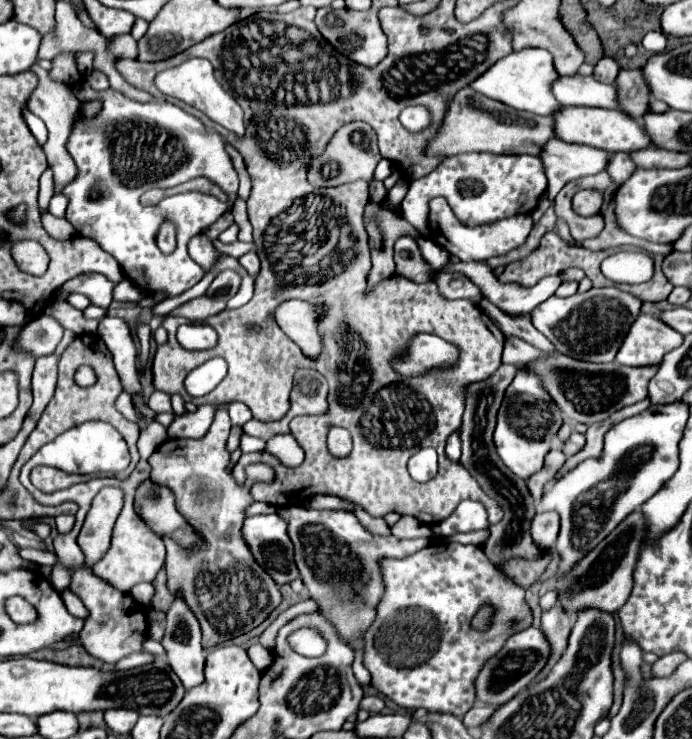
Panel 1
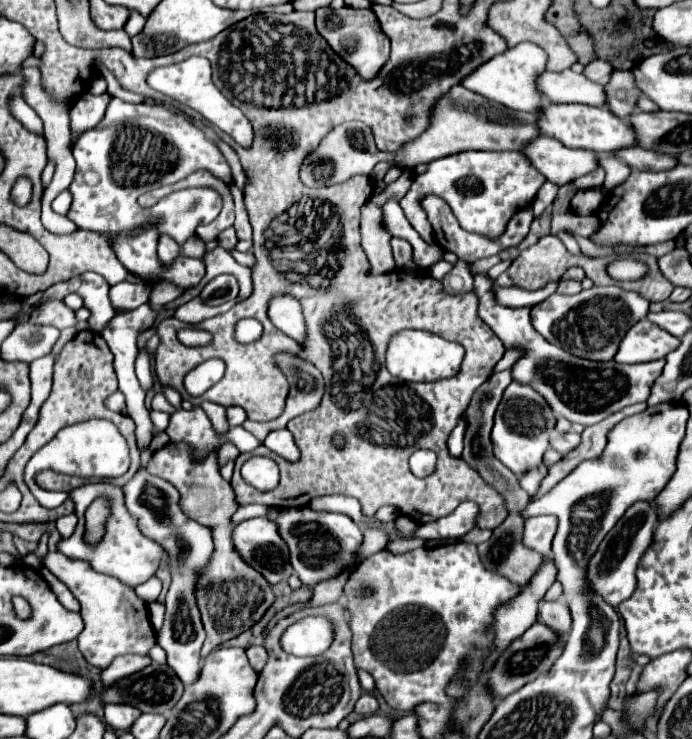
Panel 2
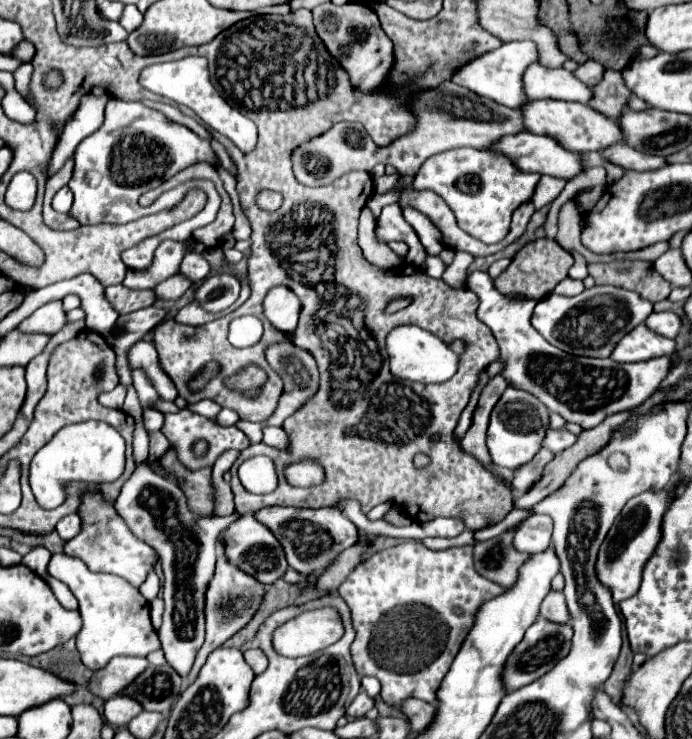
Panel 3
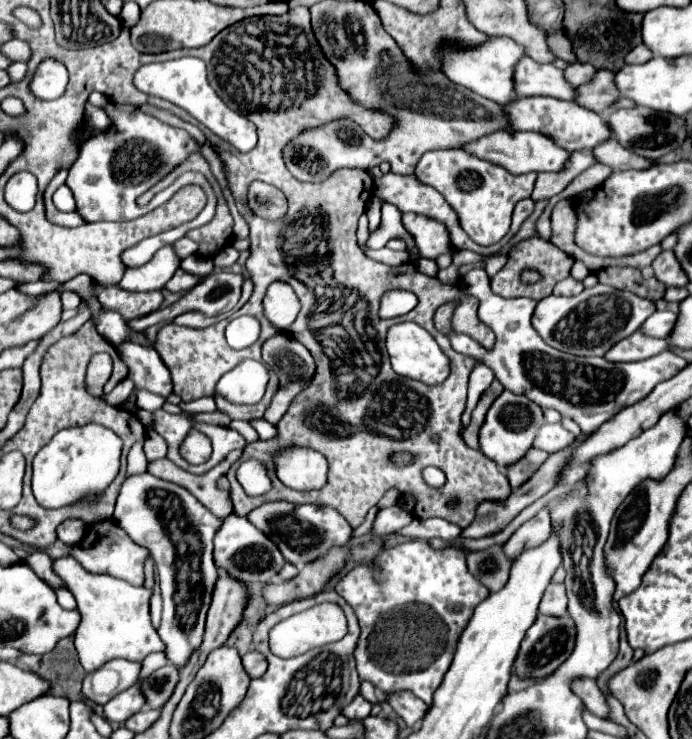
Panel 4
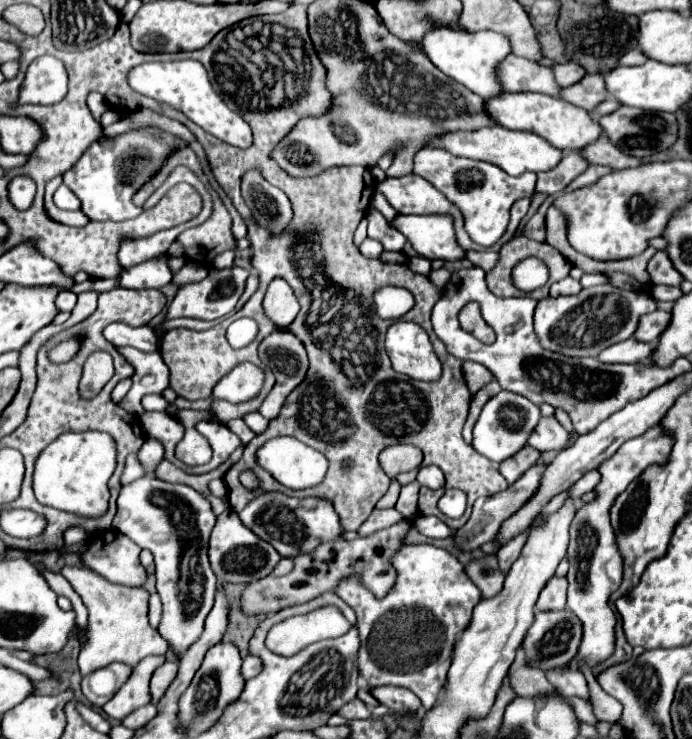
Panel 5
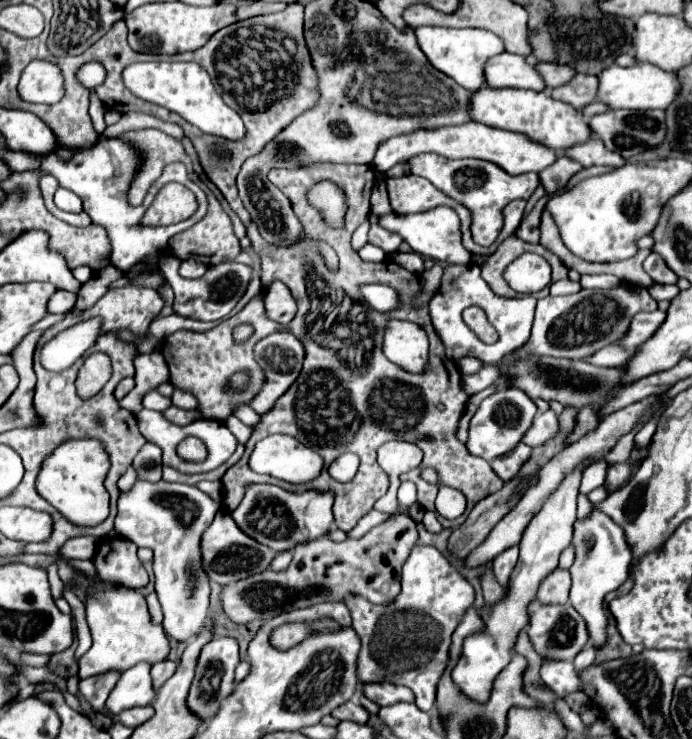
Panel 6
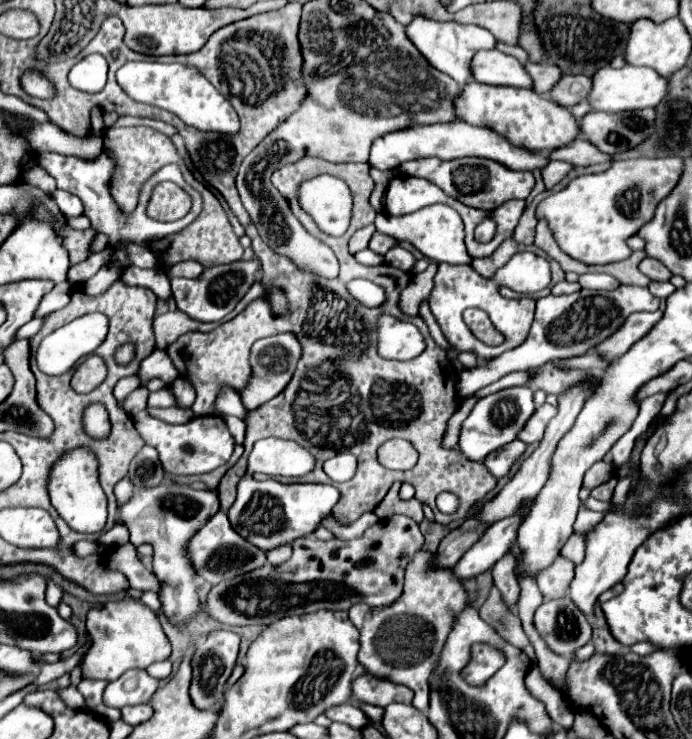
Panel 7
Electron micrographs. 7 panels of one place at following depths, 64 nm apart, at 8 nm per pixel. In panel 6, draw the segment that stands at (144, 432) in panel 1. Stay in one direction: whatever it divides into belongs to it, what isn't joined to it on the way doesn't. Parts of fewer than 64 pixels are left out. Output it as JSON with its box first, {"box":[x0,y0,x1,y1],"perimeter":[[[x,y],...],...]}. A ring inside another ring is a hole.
{"box":[116,480,218,640],"perimeter":[[[138,480],[130,492],[120,494],[118,498],[118,516],[116,516],[116,530],[132,540],[136,546],[148,546],[154,550],[154,576],[156,576],[156,594],[162,604],[164,612],[164,632],[176,640],[190,640],[198,634],[204,624],[206,610],[208,610],[208,596],[210,596],[210,580],[200,564],[200,536],[204,528],[214,520],[218,512],[218,502],[212,500],[208,494],[198,490],[196,486],[188,484],[172,484],[172,482],[144,482]]]}

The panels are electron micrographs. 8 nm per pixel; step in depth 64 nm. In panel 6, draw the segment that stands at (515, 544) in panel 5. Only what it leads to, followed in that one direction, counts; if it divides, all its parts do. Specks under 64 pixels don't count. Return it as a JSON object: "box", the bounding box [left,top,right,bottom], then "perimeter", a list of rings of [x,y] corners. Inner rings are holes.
{"box":[492,546,518,590],"perimeter":[[[512,546],[508,550],[504,550],[504,554],[500,554],[494,562],[492,562],[492,570],[494,570],[494,576],[496,580],[500,582],[500,586],[504,590],[508,590],[508,580],[510,580],[510,574],[516,566],[516,560],[518,560],[518,546]]]}

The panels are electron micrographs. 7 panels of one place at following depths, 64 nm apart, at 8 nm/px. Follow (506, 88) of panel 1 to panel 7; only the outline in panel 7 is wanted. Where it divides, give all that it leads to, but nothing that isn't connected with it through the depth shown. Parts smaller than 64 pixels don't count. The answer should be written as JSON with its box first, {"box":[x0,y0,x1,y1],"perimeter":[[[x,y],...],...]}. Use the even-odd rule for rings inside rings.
{"box":[406,14,496,86],"perimeter":[[[416,14],[410,24],[406,24],[406,36],[412,40],[412,44],[422,52],[422,56],[436,70],[448,74],[460,86],[464,82],[472,80],[470,60],[472,60],[474,52],[478,52],[480,48],[494,48],[494,44],[496,44],[496,38],[492,36],[492,32],[488,32],[486,28],[478,28],[476,24],[460,24],[460,22],[452,22],[452,20],[436,22],[436,20],[424,18],[420,14]]]}

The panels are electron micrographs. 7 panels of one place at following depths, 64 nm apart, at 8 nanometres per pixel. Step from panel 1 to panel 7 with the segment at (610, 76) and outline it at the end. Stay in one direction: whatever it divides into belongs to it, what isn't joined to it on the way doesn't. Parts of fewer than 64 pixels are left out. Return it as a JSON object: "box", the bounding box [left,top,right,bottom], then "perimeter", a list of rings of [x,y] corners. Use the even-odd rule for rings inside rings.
{"box":[524,62,562,94],"perimeter":[[[528,62],[524,68],[532,78],[532,90],[538,94],[546,94],[562,76],[560,68],[556,68],[554,64],[530,64]]]}

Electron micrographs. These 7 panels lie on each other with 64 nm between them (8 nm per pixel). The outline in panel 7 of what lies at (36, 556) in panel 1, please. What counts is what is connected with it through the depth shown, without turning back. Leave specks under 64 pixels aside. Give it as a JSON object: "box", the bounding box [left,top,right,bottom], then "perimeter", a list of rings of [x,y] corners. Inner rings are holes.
{"box":[82,600,170,680],"perimeter":[[[120,600],[106,602],[104,608],[92,608],[86,618],[86,628],[92,640],[92,646],[82,662],[82,674],[92,680],[118,680],[126,670],[148,668],[158,660],[168,660],[170,642],[156,618],[156,614],[146,608],[142,602]]]}

